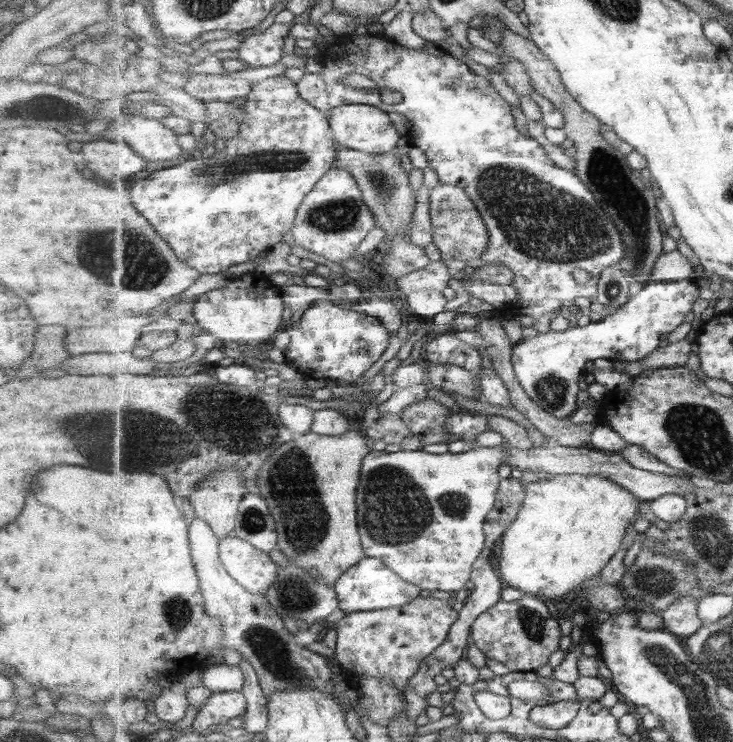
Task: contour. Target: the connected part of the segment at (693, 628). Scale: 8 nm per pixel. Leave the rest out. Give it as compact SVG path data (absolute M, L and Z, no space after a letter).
M687 596L677 600L671 608L667 608L663 613L665 630L683 637L699 632L705 624L704 620L699 618L699 601L703 598L705 596Z

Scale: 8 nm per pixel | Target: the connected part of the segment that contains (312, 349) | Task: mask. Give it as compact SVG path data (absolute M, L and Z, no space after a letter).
M317 300L302 314L301 318L291 322L286 329L290 335L290 342L283 350L285 360L289 365L297 368L304 379L329 379L335 383L348 385L357 383L365 376L365 372L377 364L389 348L389 329L381 323L381 319L368 315L366 312L339 308L331 300Z

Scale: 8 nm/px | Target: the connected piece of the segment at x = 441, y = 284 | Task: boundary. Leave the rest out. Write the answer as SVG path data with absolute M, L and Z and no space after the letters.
M441 258L421 270L411 272L407 276L395 280L392 285L396 285L396 290L405 296L413 291L440 290L443 292L449 286L451 278L453 278L453 274Z

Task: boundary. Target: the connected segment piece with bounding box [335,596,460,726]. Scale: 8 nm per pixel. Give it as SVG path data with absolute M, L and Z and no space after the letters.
M417 597L406 605L385 610L374 610L345 614L337 622L335 660L347 676L347 685L352 689L359 689L364 693L361 706L367 710L367 716L375 720L375 724L388 726L395 714L405 710L405 702L401 696L405 695L411 678L420 670L423 662L447 640L451 626L458 620L460 612L453 608L454 598L448 601L432 597Z

